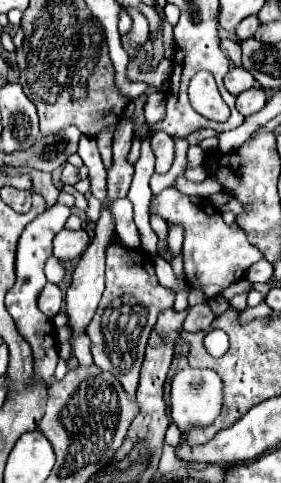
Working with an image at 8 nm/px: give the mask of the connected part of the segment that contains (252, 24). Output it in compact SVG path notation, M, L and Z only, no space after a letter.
M247 16L245 20L241 20L241 22L239 22L239 26L235 28L235 36L237 36L237 40L239 40L239 42L243 42L243 40L251 38L251 36L255 34L257 26L259 26L257 16Z

